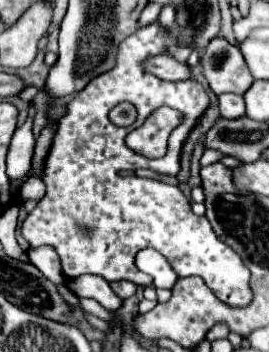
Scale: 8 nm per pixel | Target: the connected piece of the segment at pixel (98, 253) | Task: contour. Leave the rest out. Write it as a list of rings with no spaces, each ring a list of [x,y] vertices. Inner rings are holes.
[[[158,24],[136,30],[118,46],[116,66],[94,78],[68,104],[68,114],[58,122],[58,132],[44,164],[42,178],[48,188],[46,196],[24,220],[22,236],[32,248],[44,244],[54,246],[62,260],[62,272],[68,278],[76,278],[80,274],[98,274],[108,282],[124,278],[142,286],[148,286],[152,278],[136,268],[134,256],[142,248],[154,248],[170,262],[178,278],[192,274],[202,276],[208,288],[222,302],[230,306],[246,306],[252,300],[248,268],[230,246],[218,240],[206,216],[192,214],[190,200],[180,192],[180,188],[159,180],[118,174],[124,170],[150,168],[174,176],[180,170],[178,160],[182,142],[208,106],[208,94],[202,84],[166,82],[142,70],[144,58],[162,54],[172,44],[176,44],[176,30],[168,32]],[[124,100],[135,106],[138,118],[132,126],[118,128],[110,124],[108,112],[112,106]],[[158,106],[170,106],[182,112],[184,118],[170,136],[166,156],[160,160],[148,160],[132,152],[124,144],[124,136],[138,128]]]

